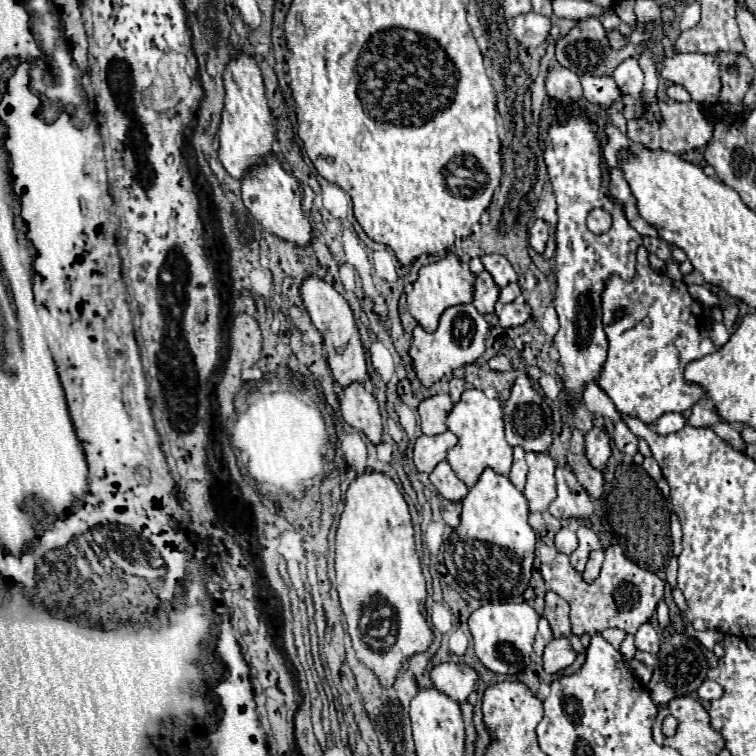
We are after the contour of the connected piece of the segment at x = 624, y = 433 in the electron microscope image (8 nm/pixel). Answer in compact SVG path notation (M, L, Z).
M620 420L616 422L616 428L614 428L614 444L616 448L630 460L636 456L638 452L638 438L630 432L630 428Z

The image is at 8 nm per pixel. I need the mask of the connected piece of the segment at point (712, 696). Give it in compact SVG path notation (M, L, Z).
M704 680L698 688L698 698L704 700L704 702L712 702L712 700L718 700L722 696L722 688L712 682L712 680Z

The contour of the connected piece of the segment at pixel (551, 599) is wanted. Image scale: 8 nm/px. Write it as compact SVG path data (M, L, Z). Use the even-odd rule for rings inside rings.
M546 592L544 618L550 622L554 634L570 634L570 606L554 592Z

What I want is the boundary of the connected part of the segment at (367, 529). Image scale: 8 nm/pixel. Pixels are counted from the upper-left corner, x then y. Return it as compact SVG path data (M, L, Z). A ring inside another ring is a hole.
M364 472L356 476L346 490L346 504L336 532L336 588L356 658L364 662L384 686L392 686L402 670L402 658L424 652L434 636L426 622L426 580L414 548L408 504L394 480L384 472ZM380 600L392 604L398 618L396 642L386 648L386 652L374 652L364 644L358 626L364 604L376 604Z

